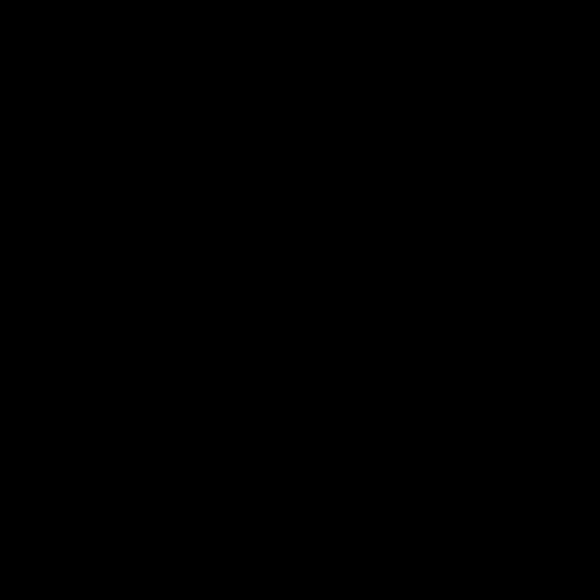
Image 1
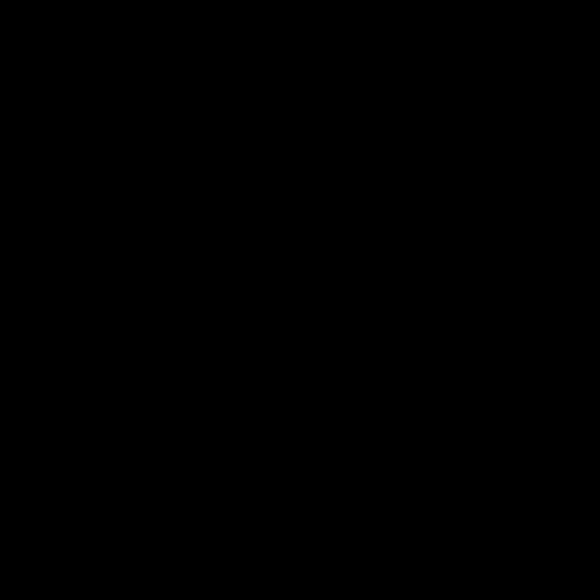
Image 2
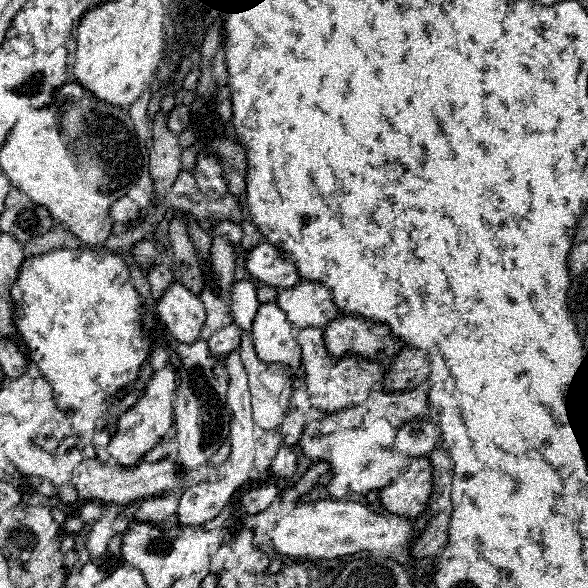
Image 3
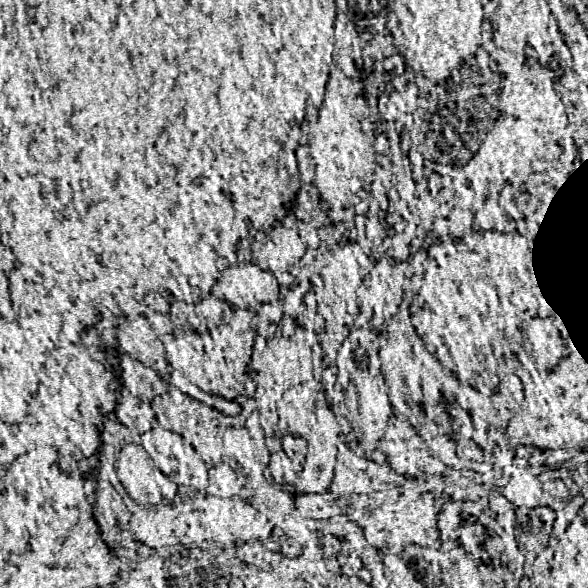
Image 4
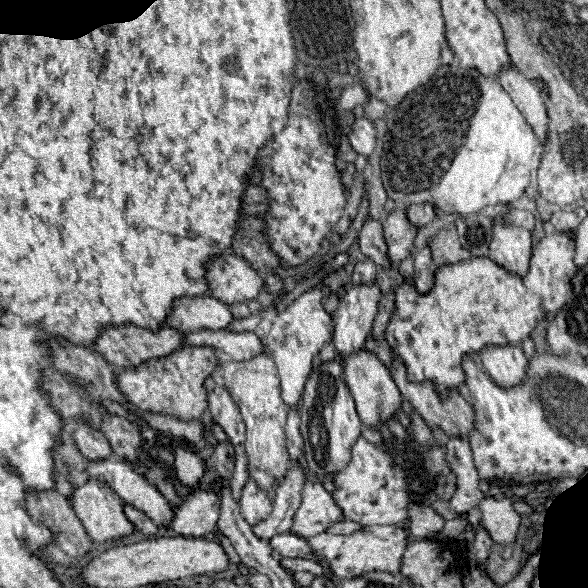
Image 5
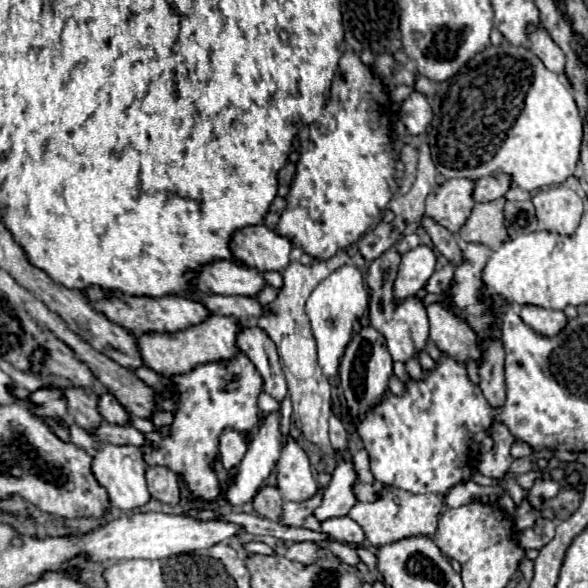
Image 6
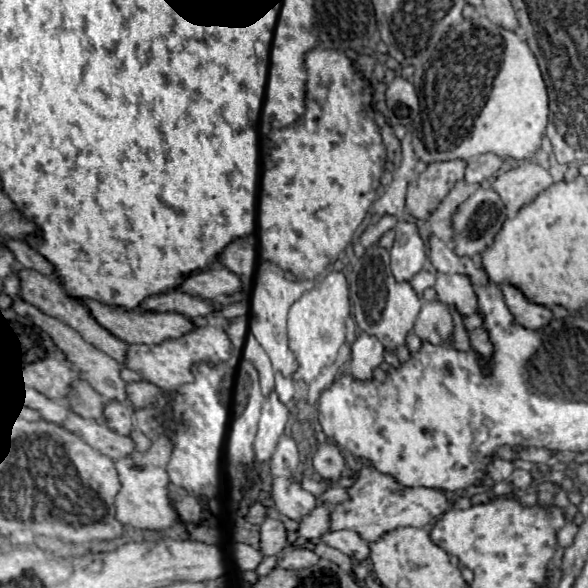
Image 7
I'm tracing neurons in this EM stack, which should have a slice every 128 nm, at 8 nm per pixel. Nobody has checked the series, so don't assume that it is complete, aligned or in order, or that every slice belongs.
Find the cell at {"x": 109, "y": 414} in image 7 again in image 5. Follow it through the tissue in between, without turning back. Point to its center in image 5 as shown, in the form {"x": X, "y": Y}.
{"x": 92, "y": 445}

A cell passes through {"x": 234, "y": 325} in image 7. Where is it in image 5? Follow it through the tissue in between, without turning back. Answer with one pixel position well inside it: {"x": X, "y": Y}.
{"x": 227, "y": 415}

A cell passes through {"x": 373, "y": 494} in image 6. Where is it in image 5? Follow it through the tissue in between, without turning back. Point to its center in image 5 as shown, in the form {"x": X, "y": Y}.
{"x": 345, "y": 527}

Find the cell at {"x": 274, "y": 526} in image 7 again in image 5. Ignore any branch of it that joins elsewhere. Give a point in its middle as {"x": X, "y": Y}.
{"x": 288, "y": 498}

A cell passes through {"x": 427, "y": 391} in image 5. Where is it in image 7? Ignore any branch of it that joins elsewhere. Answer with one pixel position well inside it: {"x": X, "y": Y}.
{"x": 434, "y": 324}

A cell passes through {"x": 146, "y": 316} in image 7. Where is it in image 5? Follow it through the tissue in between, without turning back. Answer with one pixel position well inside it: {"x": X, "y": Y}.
{"x": 138, "y": 345}

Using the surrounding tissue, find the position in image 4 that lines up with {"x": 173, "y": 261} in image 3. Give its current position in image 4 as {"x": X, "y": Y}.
{"x": 383, "y": 240}

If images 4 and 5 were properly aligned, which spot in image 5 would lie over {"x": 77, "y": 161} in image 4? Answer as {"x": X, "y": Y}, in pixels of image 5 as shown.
{"x": 43, "y": 203}

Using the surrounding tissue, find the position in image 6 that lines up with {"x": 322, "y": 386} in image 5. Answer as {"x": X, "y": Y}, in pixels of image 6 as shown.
{"x": 361, "y": 353}

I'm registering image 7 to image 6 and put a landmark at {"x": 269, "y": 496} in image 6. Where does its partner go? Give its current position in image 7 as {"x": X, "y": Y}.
{"x": 261, "y": 508}

